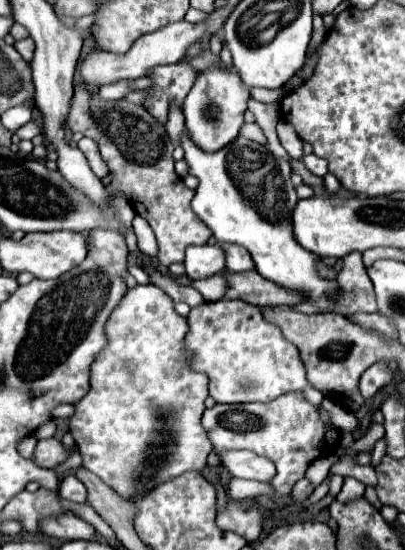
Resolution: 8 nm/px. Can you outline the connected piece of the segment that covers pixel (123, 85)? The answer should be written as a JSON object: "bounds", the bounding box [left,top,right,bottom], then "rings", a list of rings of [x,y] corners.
{"bounds":[98,81,130,101],"rings":[[[120,81],[120,83],[114,83],[114,85],[106,85],[106,87],[100,87],[98,95],[104,99],[104,101],[116,101],[116,99],[122,99],[124,95],[130,93],[130,83],[128,81]]]}

